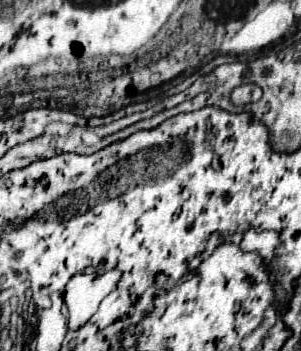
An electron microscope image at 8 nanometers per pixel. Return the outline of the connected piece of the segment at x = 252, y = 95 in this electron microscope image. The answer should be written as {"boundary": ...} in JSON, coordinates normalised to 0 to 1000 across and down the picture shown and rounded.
{"boundary":[[[811,239],[771,262],[771,296],[777,302],[817,302],[831,291],[850,291],[864,274],[870,274],[870,262],[850,245],[837,262],[837,239]]]}

